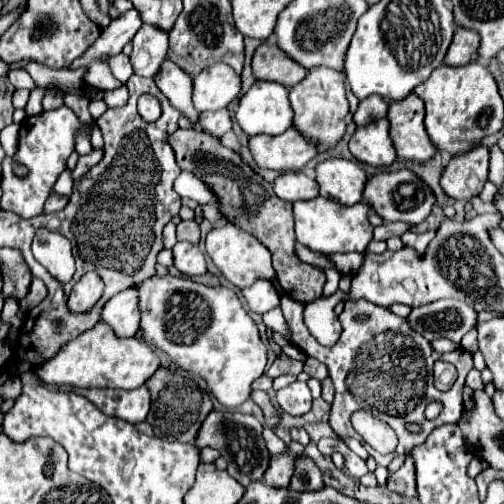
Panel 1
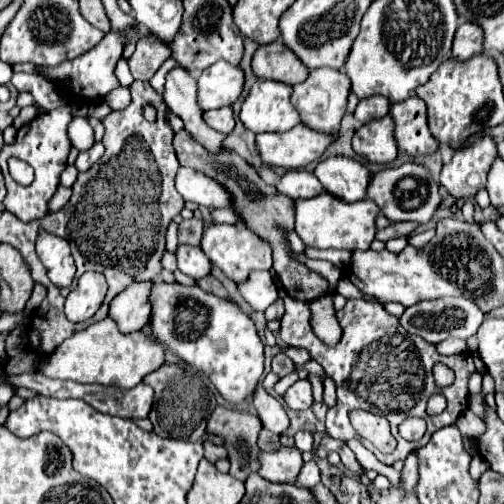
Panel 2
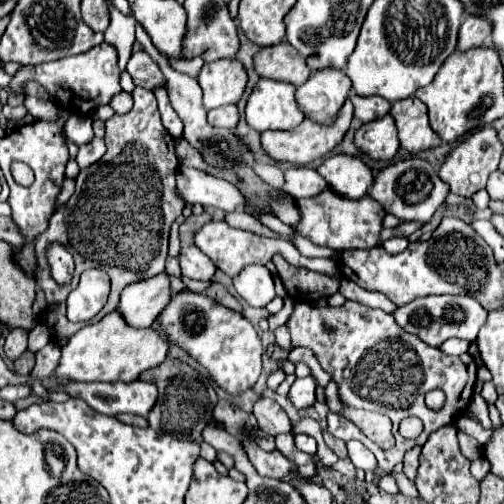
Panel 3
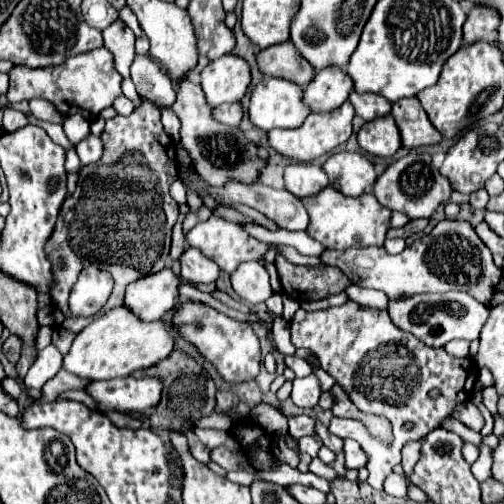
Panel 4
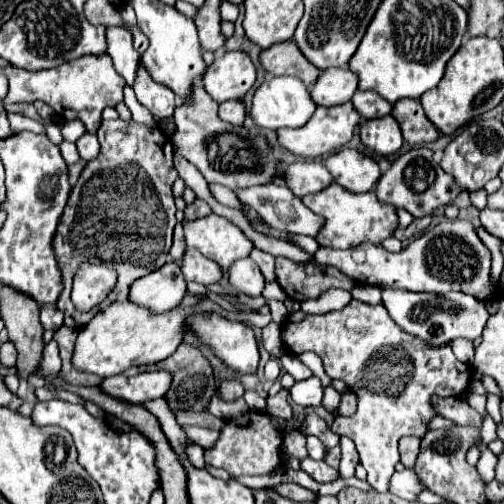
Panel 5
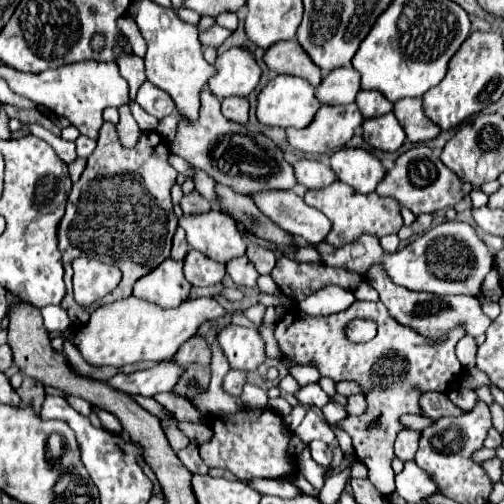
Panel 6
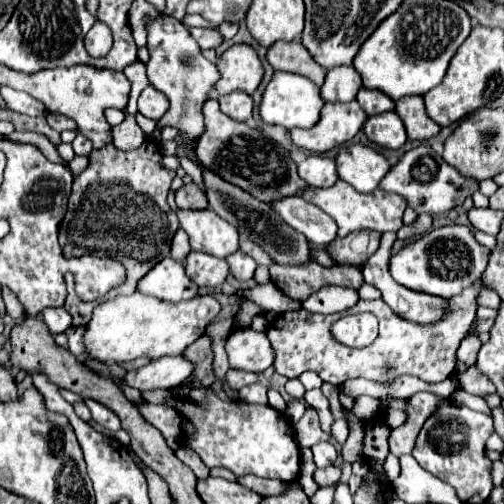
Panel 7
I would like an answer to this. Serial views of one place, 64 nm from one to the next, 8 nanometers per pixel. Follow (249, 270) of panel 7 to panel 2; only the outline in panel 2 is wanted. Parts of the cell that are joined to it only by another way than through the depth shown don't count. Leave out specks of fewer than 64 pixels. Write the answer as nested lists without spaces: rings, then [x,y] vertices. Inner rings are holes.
[[[252,272],[248,282],[238,284],[238,290],[240,290],[242,298],[256,312],[264,312],[278,298],[278,288],[276,288],[270,272]]]

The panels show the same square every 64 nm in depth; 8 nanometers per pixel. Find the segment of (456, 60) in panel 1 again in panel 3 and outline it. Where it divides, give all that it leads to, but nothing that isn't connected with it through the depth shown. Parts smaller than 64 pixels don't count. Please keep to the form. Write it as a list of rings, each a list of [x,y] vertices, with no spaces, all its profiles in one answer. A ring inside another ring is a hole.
[[[466,16],[466,20],[460,26],[458,32],[458,52],[466,52],[470,48],[488,48],[490,46],[490,28],[486,20],[480,20],[478,16]]]

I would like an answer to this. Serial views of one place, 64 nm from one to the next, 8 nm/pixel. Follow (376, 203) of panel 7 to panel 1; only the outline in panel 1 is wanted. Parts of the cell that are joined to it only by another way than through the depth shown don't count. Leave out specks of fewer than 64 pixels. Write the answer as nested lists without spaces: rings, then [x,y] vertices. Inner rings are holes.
[[[312,198],[306,202],[294,202],[294,222],[296,240],[318,254],[338,254],[338,252],[364,252],[372,240],[372,226],[368,222],[368,206],[364,202],[344,208],[330,198]]]

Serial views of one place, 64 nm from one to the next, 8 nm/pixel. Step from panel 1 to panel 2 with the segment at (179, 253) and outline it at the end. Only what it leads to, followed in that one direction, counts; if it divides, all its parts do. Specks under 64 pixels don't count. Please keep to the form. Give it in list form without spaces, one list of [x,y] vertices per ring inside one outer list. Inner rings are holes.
[[[180,244],[176,250],[178,258],[178,270],[182,270],[190,278],[202,278],[210,274],[210,260],[202,252],[202,248]]]

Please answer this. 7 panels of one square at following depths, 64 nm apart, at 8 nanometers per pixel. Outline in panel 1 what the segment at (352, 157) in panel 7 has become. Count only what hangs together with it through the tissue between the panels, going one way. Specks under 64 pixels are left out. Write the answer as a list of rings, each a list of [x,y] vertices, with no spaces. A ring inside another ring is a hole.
[[[332,158],[316,166],[316,182],[320,196],[332,198],[342,206],[354,206],[362,200],[366,174],[356,162]]]

